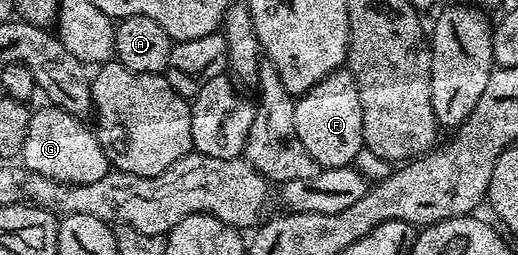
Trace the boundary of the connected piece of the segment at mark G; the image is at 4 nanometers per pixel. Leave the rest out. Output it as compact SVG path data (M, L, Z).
M44 104L41 110L32 110L30 128L26 132L26 144L22 155L23 169L41 174L50 180L64 182L68 186L94 184L110 172L106 152L96 138L95 129L77 115L66 112L60 106Z

